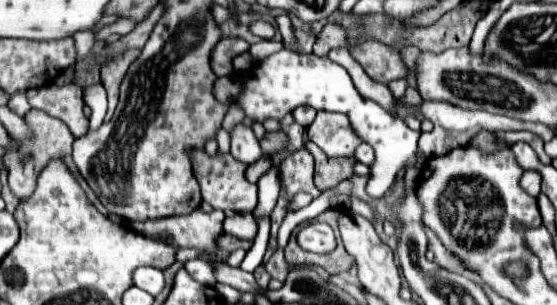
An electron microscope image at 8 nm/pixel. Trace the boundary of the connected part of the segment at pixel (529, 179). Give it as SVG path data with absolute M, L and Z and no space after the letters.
M525 172L521 176L521 186L523 186L523 190L527 194L539 196L539 192L541 192L541 176L537 172Z

